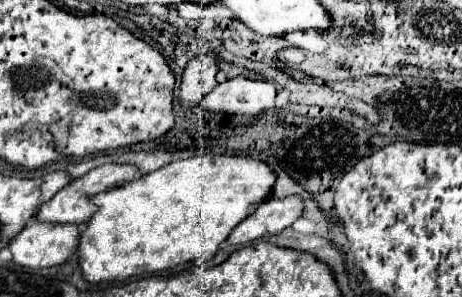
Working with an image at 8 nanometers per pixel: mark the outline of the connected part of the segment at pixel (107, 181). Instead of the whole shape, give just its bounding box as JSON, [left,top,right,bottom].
[35,164,137,224]

